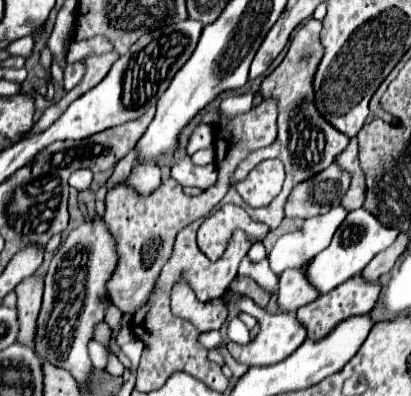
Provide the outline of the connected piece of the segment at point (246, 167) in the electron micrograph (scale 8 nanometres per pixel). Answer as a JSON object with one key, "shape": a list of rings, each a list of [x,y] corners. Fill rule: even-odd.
{"shape":[[[308,19],[298,33],[294,35],[294,39],[290,41],[288,53],[284,57],[284,61],[262,81],[260,87],[260,95],[262,97],[270,97],[276,95],[278,99],[278,139],[274,141],[274,145],[258,149],[247,156],[243,160],[231,177],[231,188],[226,194],[226,197],[220,201],[218,207],[226,205],[226,203],[234,203],[240,205],[248,211],[248,215],[258,221],[268,225],[270,229],[276,229],[282,219],[284,219],[284,205],[286,199],[292,191],[294,185],[298,185],[300,181],[306,181],[308,177],[314,177],[316,173],[324,171],[330,163],[334,163],[334,159],[338,157],[338,153],[342,153],[348,145],[348,137],[340,131],[336,131],[330,123],[326,123],[322,119],[322,115],[316,111],[314,107],[314,93],[312,93],[312,79],[316,73],[316,67],[322,59],[322,45],[320,45],[320,21],[316,19]],[[265,159],[280,159],[286,167],[286,181],[280,194],[270,203],[270,207],[262,207],[262,209],[252,209],[250,205],[244,203],[244,199],[234,189],[234,184],[246,178],[248,173],[261,161]]]}

